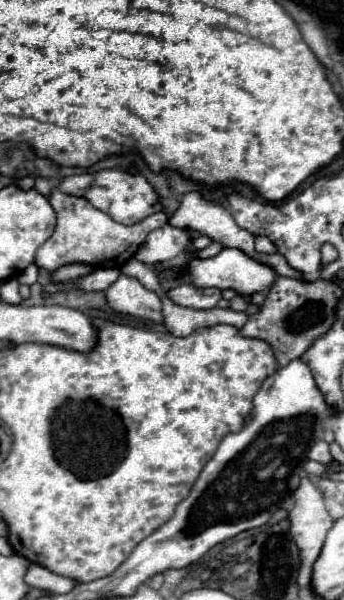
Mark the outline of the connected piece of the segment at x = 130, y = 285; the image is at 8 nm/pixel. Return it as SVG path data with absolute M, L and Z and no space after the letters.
M119 276L119 280L109 286L107 304L119 314L127 314L151 322L163 320L159 296L147 290L139 280L129 276Z

